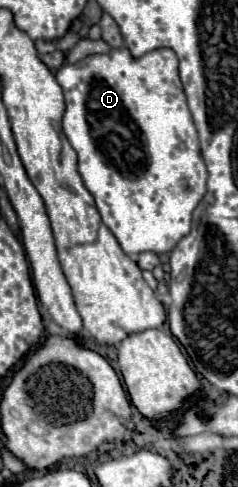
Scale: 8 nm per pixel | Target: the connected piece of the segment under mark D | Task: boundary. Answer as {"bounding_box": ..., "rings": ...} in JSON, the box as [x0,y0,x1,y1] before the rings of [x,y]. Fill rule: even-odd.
{"bounding_box":[56,46,208,254],"rings":[[[122,46],[108,54],[86,56],[76,64],[64,64],[56,72],[56,80],[66,98],[66,112],[62,118],[64,134],[78,152],[78,172],[96,200],[102,222],[112,230],[126,254],[170,254],[174,244],[190,232],[192,212],[206,194],[208,178],[206,164],[200,156],[198,132],[178,78],[176,54],[162,48],[134,60],[128,48]],[[130,170],[138,174],[132,186],[128,184]]]}

